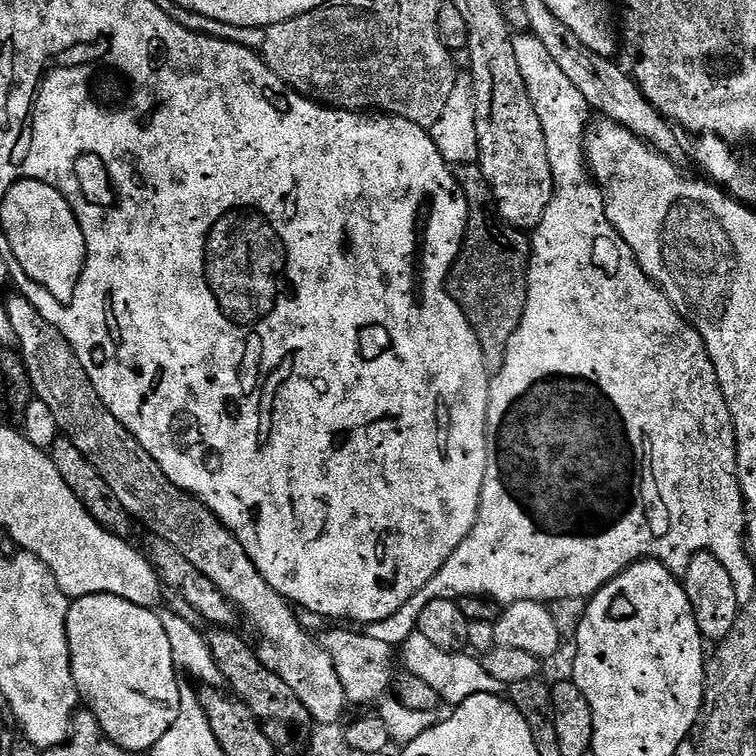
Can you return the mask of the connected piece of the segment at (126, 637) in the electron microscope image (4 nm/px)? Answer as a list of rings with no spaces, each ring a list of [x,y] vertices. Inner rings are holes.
[[[114,594],[77,596],[68,605],[66,638],[70,646],[74,686],[87,711],[100,724],[100,731],[133,754],[151,753],[162,734],[174,726],[182,707],[176,659],[170,650],[170,638],[166,638],[166,626],[162,626],[159,615],[151,608],[134,606],[134,602],[126,602],[126,598]]]

